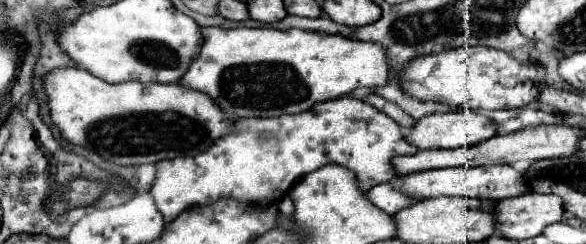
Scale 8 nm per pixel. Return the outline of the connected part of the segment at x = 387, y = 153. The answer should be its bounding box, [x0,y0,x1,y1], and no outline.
[152,97,414,223]

